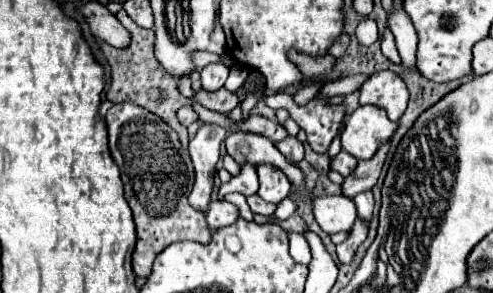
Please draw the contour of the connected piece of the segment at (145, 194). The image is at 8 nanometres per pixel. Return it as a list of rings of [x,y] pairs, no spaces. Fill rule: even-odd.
[[[119,103],[107,111],[109,149],[113,161],[121,169],[125,183],[125,199],[133,209],[137,225],[137,247],[133,253],[133,271],[139,277],[149,277],[155,257],[177,241],[209,243],[211,231],[205,215],[191,209],[187,197],[191,193],[195,171],[189,153],[179,143],[177,133],[157,115],[135,103]]]

